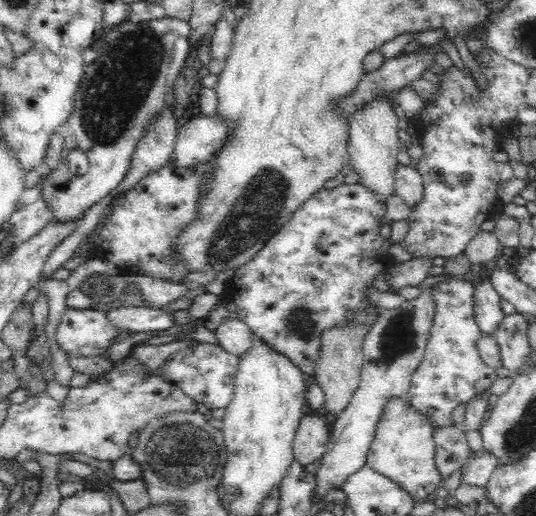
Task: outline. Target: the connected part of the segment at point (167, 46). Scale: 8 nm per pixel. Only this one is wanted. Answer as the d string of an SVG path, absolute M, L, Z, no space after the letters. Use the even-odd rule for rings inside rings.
M163 16L140 23L127 21L117 27L105 29L103 37L90 48L97 52L91 64L84 64L84 72L78 90L74 93L74 108L68 119L70 135L64 139L60 165L51 174L44 174L38 185L46 203L54 212L54 220L79 219L102 198L117 189L131 170L132 160L139 143L145 138L151 121L155 121L167 107L167 97L172 95L177 78L182 76L183 66L190 53L189 24L187 21ZM83 149L89 157L91 168L86 175L75 176L67 170L67 151Z

